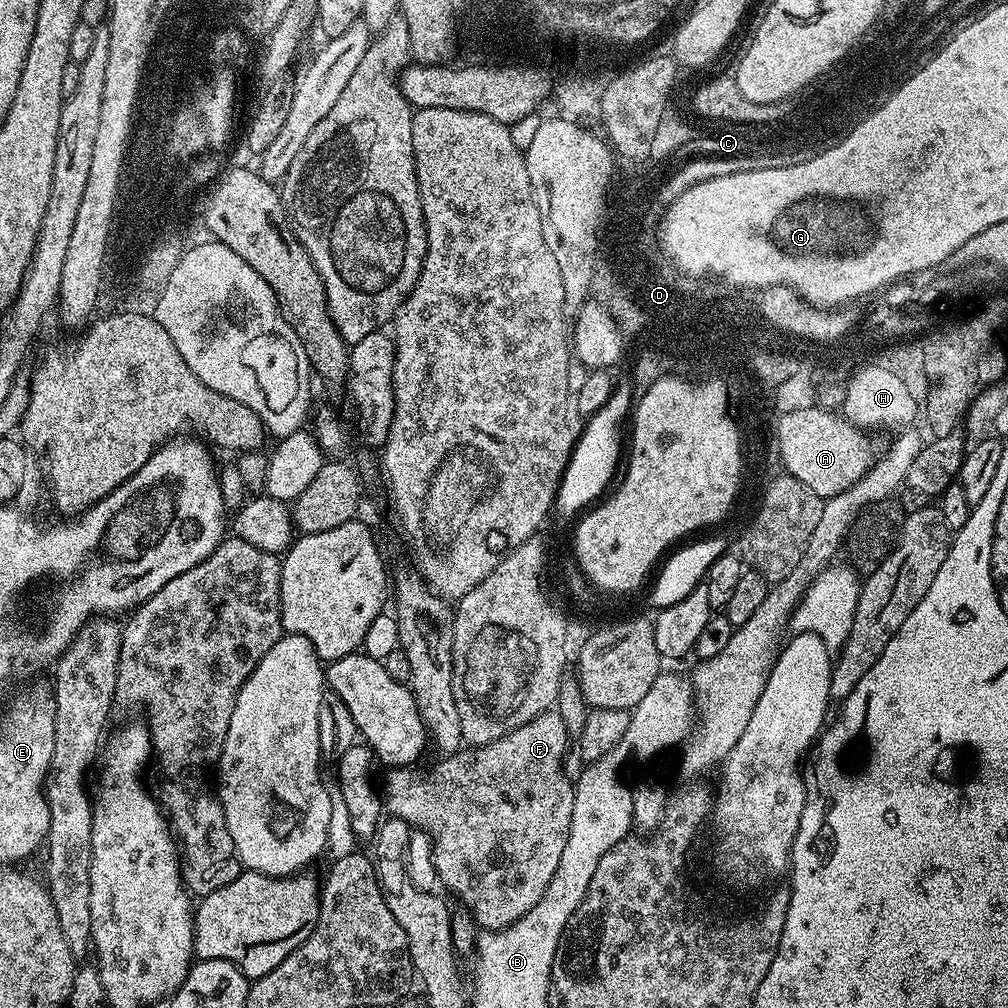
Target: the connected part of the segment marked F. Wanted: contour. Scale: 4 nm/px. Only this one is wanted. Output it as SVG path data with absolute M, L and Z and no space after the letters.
M556 710L543 712L538 718L526 722L526 726L518 726L518 730L510 730L502 738L498 738L489 744L479 746L468 746L463 750L452 753L437 759L433 766L432 773L427 776L419 772L419 767L409 766L406 768L388 768L385 771L384 784L382 780L382 799L388 816L398 816L406 821L413 829L428 832L432 839L432 868L436 876L461 900L463 907L472 913L473 920L481 929L497 932L499 928L509 928L511 924L518 922L531 908L535 906L546 894L546 888L550 886L554 872L558 870L558 862L562 859L562 850L566 847L566 838L570 838L570 818L574 814L574 794L576 789L573 781L568 781L564 773L564 751L570 744L570 737L567 734L566 725L562 722Z

